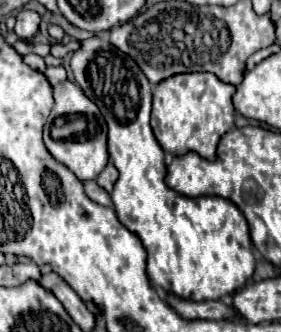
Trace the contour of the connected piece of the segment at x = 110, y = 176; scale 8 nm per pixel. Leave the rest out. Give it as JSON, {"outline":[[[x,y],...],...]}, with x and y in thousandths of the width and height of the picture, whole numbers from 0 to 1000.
{"outline":[[[384,485],[384,497],[370,503],[370,515],[342,533],[342,551],[349,551],[377,581],[399,581],[399,563],[406,563],[413,539],[420,539],[420,515],[413,515],[413,503],[399,497],[399,485]]]}

